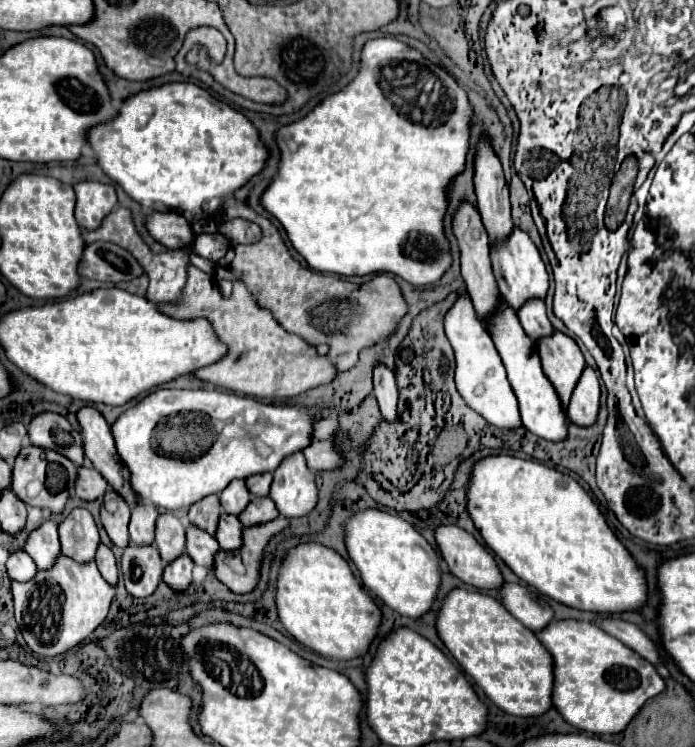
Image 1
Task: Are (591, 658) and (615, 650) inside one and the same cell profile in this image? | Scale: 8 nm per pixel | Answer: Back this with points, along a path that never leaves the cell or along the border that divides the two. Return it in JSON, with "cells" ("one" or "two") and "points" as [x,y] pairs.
{"cells":"one","points":[[601,647]]}

